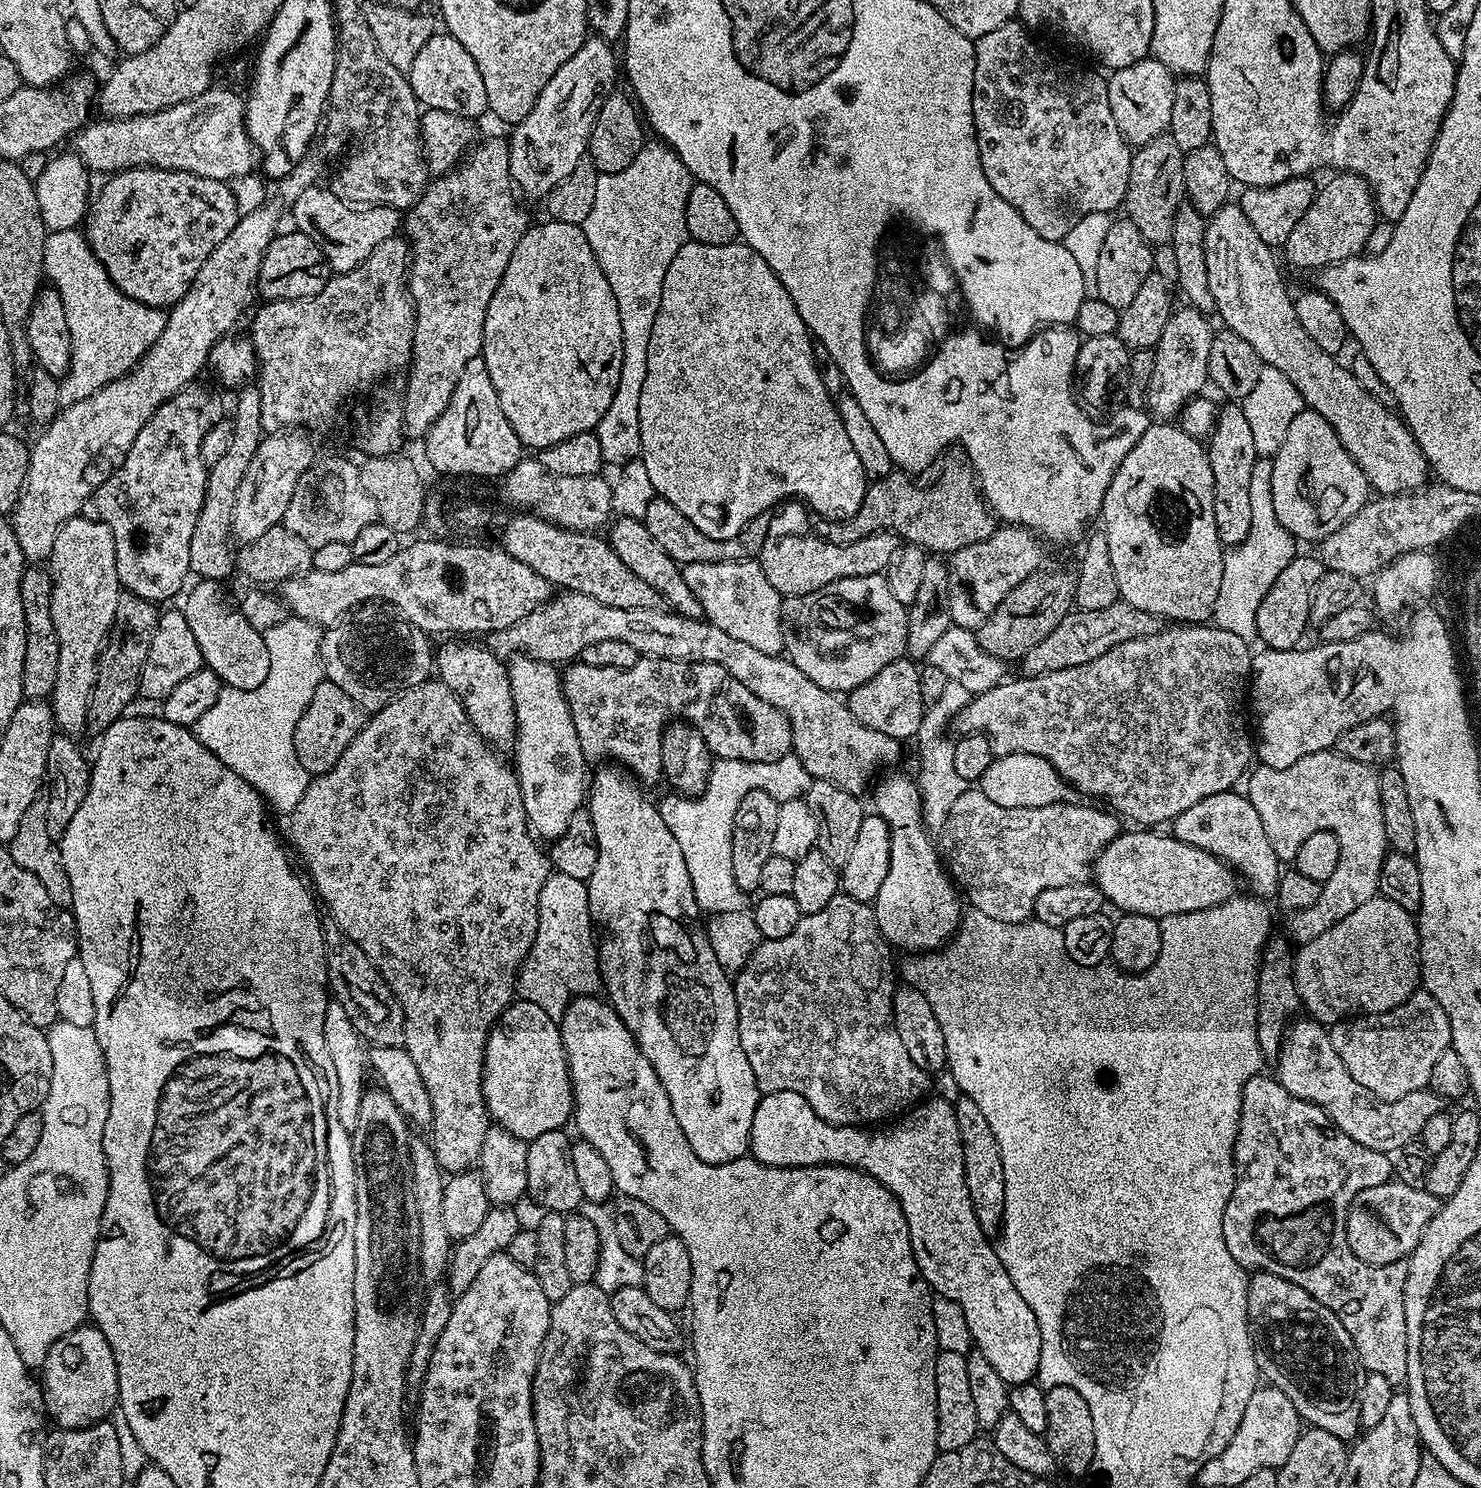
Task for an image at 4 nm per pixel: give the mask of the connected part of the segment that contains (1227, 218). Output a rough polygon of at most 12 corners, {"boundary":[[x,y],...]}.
{"boundary":[[1239,203],[1207,221],[1215,315],[1282,370],[1381,496],[1430,465],[1298,322]]}

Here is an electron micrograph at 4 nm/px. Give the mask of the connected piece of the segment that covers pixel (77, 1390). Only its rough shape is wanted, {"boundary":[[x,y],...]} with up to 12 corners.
{"boundary":[[81,1326],[50,1346],[44,1410],[56,1428],[111,1417],[110,1342]]}

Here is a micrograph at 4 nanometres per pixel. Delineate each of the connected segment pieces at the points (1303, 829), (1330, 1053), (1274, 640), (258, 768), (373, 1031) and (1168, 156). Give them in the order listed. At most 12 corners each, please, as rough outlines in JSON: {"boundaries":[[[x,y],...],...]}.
{"boundaries":[[[1335,750],[1256,766],[1246,795],[1280,861],[1330,830],[1338,866],[1287,917],[1314,942],[1379,893],[1379,771]],[[1297,1019],[1275,1079],[1342,1134],[1395,1154],[1440,1097],[1380,1100],[1334,1054],[1328,1028]],[[1298,554],[1258,606],[1264,648],[1303,641],[1312,595],[1325,571]],[[321,625],[263,632],[270,674],[221,687],[194,731],[290,814],[310,774],[294,732],[322,679]],[[335,921],[327,989],[369,1045],[401,1047],[404,1011]],[[1170,134],[1132,153],[1122,205],[1150,245],[1172,239],[1185,153]]]}

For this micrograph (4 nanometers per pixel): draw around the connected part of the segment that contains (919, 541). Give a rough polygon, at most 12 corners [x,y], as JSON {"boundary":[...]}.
{"boundary":[[972,465],[929,488],[899,470],[873,479],[858,514],[820,539],[893,532],[951,554],[998,527]]}

